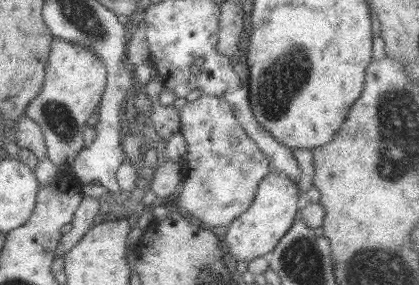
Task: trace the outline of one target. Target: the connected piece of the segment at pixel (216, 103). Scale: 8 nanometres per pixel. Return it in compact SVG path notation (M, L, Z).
M201 95L196 100L187 101L178 111L180 132L185 138L187 155L179 163L182 166L181 195L173 206L186 216L203 226L229 226L241 216L254 201L260 182L272 169L270 160L249 139L244 128L236 119L232 106L222 96Z

